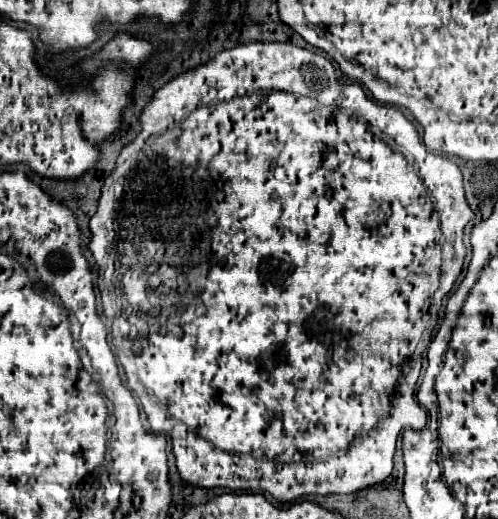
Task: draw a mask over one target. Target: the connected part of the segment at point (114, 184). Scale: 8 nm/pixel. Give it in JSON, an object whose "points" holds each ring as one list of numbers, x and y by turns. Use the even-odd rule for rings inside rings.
{"points":[[250,43,250,45,240,45,240,47,218,53,208,63,204,63,192,71,186,71,186,73,174,77,172,81,168,81,164,87,160,87,154,93,154,99,150,101,150,105,144,109,140,121,142,121,142,131,136,135,134,143,124,147,124,151,120,153,120,157,116,161,116,167,112,169,112,173,104,181,98,211,90,219,88,249,96,261,96,267,98,267,98,291,100,291,100,299,102,299,102,313,112,321,112,327,110,327,112,341,110,343,116,351,118,363,122,365,122,369,126,373,128,389,142,403,144,413,146,413,148,423,150,423,150,429,154,433,164,433,170,437,172,453,176,457,176,467,178,467,182,481,186,481,188,485,194,485,194,487,202,487,202,489,224,487,224,489,230,489,234,493,242,493,242,491,270,493,276,501,290,503,290,501,296,501,296,499,302,499,308,495,348,495,348,493,356,493,360,489,378,485,384,479,388,479,392,473,392,457,396,451,396,439,398,439,400,431,412,427,412,423,426,425,426,411,422,409,422,405,414,397,414,389,416,389,421,373,420,369,422,369,422,355,431,341,431,336,438,323,438,311,442,307,442,299,450,293,454,281,462,273,462,263,466,257,466,247,462,243,462,237,464,237,464,227,474,219,474,213,472,213,470,205,466,203,462,173,456,167,456,163,452,163,444,155,430,153,426,149,426,145,422,143,416,127,398,109,394,109,390,105,380,105,376,101,368,99,364,89,356,83,354,85,342,83,336,75,336,69,332,69,332,61,328,57,312,53,312,50,296,47,296,45,288,45,288,43],[442,239,446,241,446,247,448,247,444,251,444,257,442,257,442,243,440,243]]}

